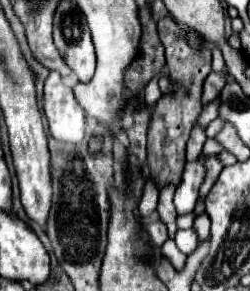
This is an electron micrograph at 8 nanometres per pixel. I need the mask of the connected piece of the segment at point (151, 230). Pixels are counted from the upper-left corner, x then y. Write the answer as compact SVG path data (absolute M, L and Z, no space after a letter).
M149 221L147 223L147 235L149 235L149 241L159 249L165 241L167 241L167 227L163 221Z

